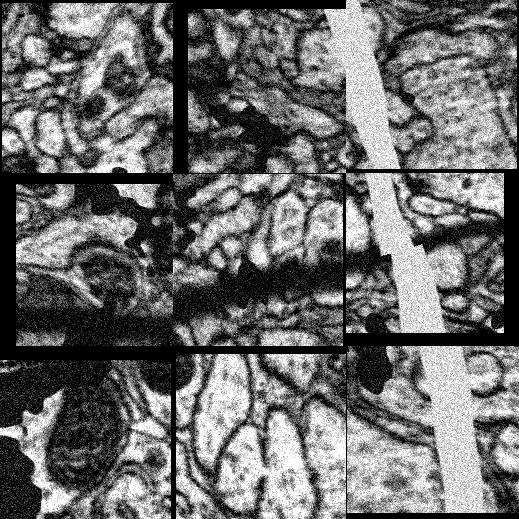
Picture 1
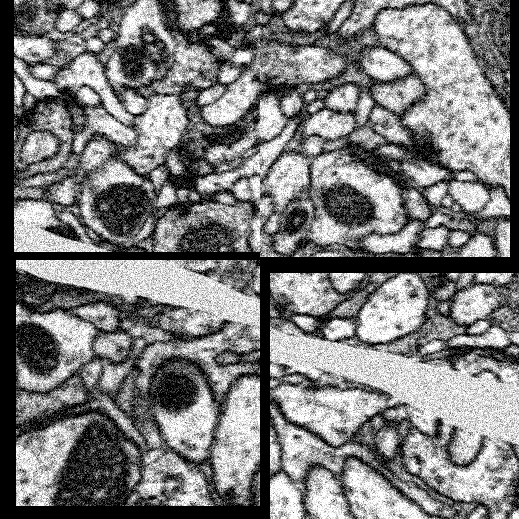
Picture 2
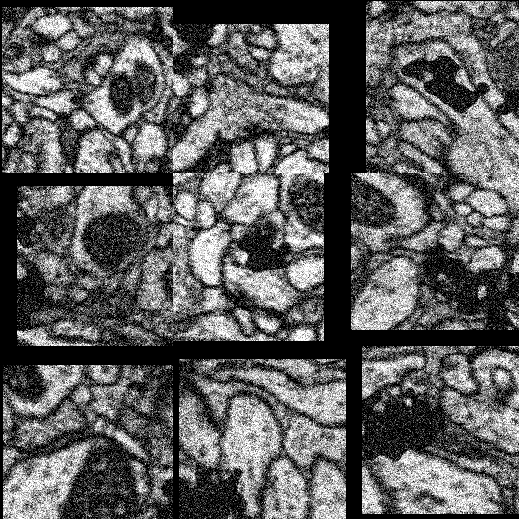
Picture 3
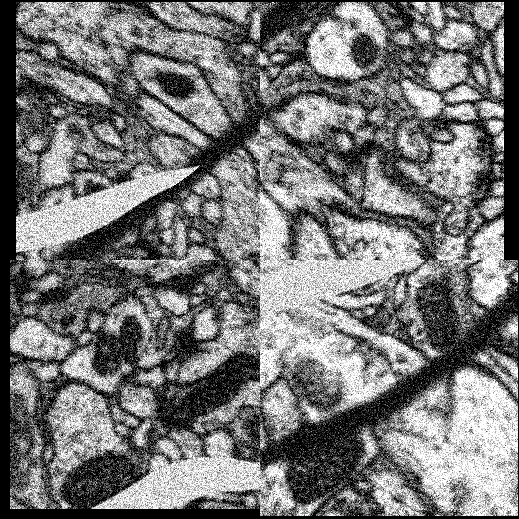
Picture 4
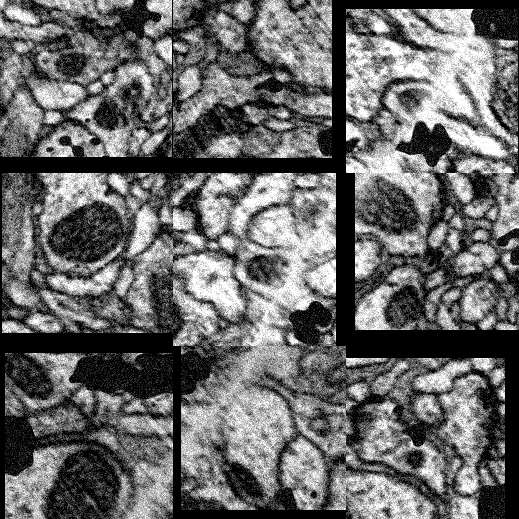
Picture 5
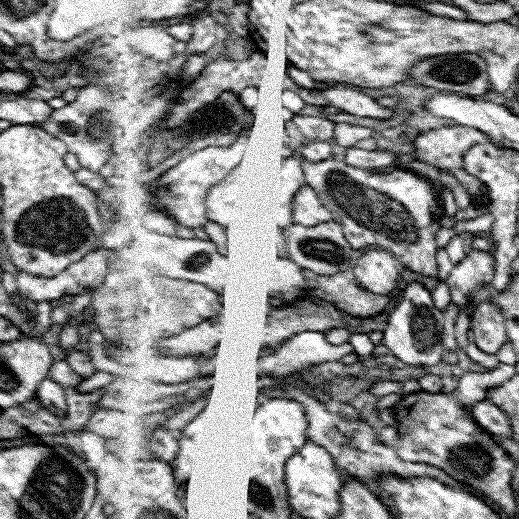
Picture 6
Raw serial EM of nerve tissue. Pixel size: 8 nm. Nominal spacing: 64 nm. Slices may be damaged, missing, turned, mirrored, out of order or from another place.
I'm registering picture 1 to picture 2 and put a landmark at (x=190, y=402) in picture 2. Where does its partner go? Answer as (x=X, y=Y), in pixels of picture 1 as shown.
(x=181, y=377)

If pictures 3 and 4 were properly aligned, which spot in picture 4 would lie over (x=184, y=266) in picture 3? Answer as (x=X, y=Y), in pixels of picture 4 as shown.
(x=472, y=291)

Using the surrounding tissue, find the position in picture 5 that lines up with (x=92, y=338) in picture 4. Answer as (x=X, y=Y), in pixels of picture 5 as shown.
(x=96, y=84)

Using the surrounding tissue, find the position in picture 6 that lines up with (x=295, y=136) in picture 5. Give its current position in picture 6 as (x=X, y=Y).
(x=309, y=125)

